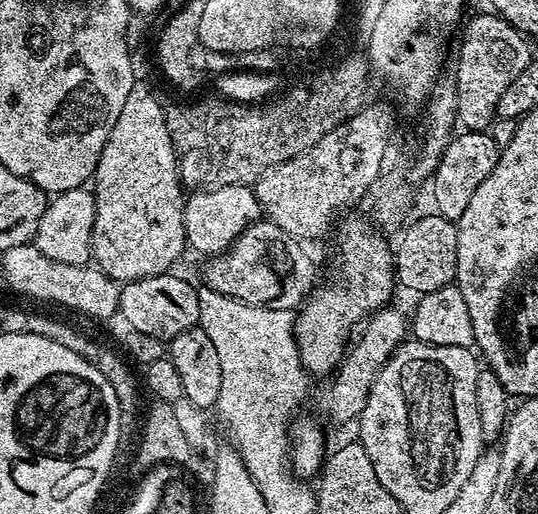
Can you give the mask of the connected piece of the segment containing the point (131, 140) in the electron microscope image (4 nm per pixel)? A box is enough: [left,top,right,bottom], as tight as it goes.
[92,82,188,282]

